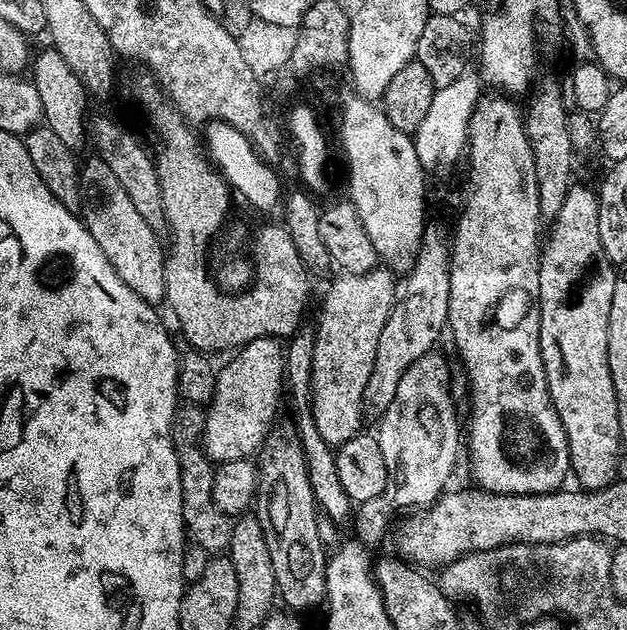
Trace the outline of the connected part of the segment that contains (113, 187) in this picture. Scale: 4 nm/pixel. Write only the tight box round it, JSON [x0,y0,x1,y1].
[80,155,166,306]

